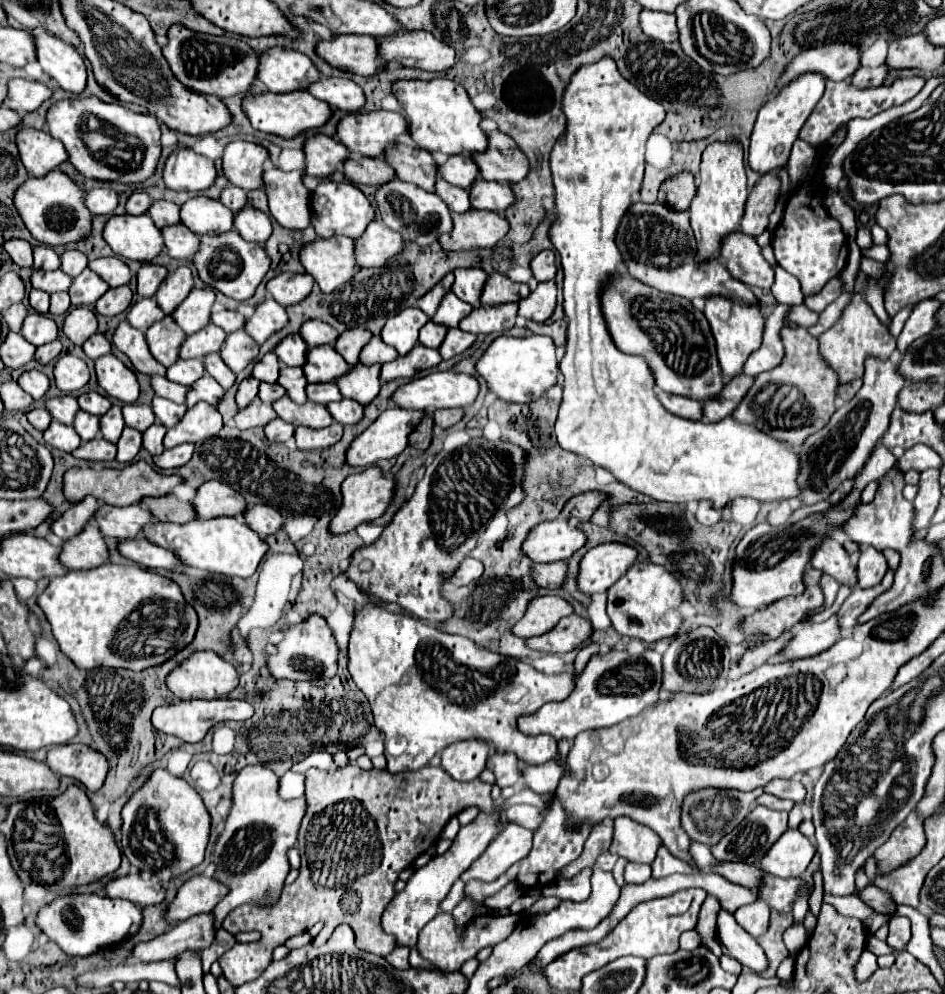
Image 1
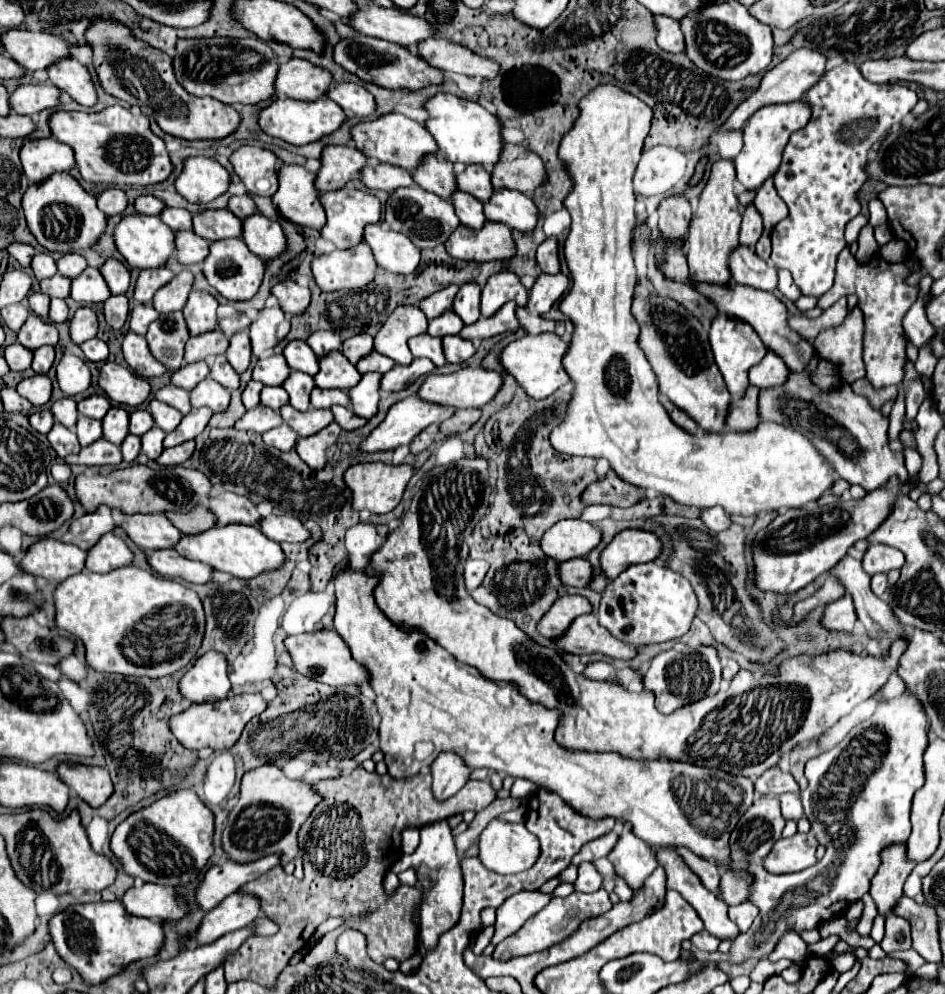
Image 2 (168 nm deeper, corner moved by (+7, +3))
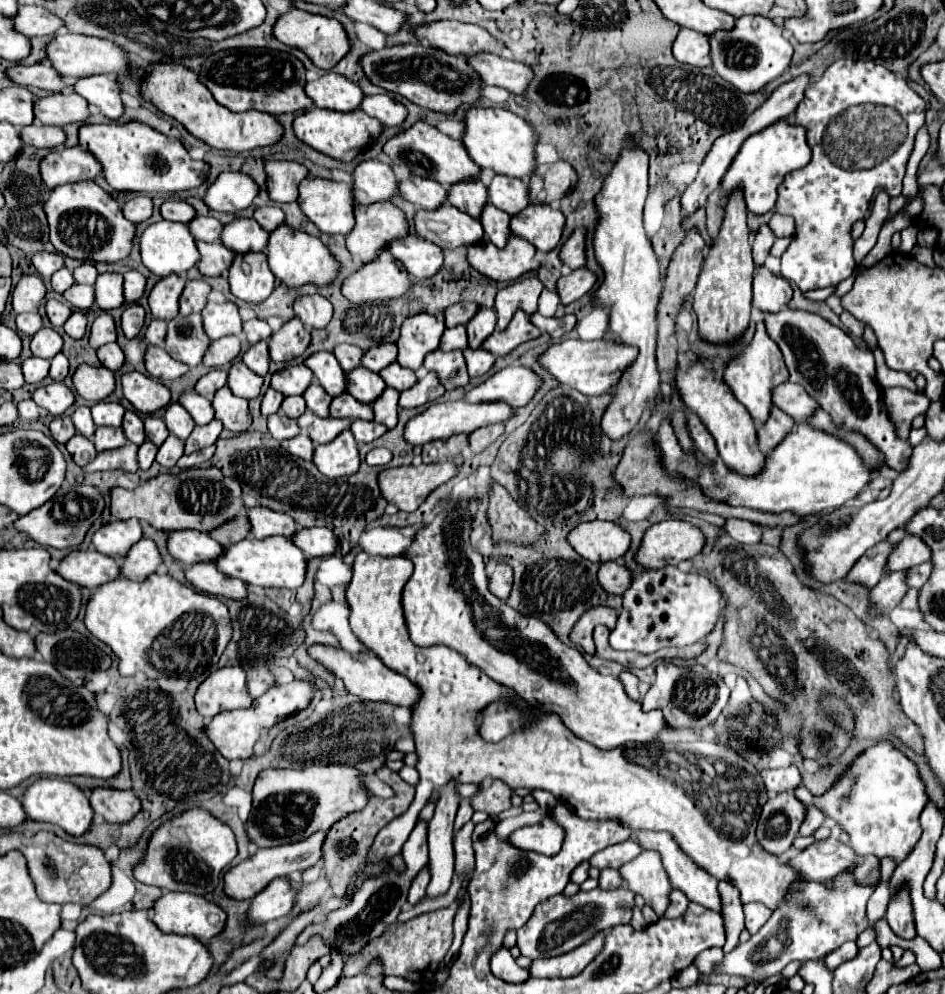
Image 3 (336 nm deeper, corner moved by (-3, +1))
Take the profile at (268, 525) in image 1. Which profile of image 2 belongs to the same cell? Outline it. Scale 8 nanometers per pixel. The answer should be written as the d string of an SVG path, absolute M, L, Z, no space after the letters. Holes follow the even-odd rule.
M270 515L270 517L264 517L258 527L260 527L260 531L264 531L264 535L268 539L274 539L276 543L284 543L284 541L302 543L302 541L310 539L310 531L296 517Z

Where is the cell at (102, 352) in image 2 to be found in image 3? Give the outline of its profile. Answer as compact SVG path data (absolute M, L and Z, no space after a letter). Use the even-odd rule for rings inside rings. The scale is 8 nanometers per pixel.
M108 343L108 345L104 345L104 347L98 349L98 359L100 359L100 363L104 367L108 367L110 371L116 371L124 363L124 353L118 347L118 343Z

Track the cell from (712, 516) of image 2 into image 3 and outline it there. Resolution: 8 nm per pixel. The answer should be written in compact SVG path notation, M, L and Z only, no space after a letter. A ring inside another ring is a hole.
M726 519L726 525L724 525L724 531L740 541L740 543L748 543L748 545L754 545L760 541L760 527L754 525L752 521L744 521L744 519Z

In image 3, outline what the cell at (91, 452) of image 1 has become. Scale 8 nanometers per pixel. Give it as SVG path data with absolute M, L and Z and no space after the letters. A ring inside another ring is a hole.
M124 445L120 449L110 449L110 451L102 451L96 455L94 461L90 461L88 465L84 465L84 471L106 471L106 469L122 469L128 473L136 473L138 471L138 459L136 459L136 451L138 445Z

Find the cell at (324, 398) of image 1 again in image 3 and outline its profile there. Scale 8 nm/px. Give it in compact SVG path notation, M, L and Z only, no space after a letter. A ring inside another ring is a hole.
M342 393L340 397L332 399L330 405L330 415L332 417L350 417L350 419L372 419L372 407L364 405L362 401L356 401L350 393Z

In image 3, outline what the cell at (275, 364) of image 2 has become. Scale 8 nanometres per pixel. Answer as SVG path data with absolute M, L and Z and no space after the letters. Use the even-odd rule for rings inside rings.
M290 365L272 375L270 387L284 395L302 395L304 389L310 385L310 381L312 371L308 371L306 365Z

